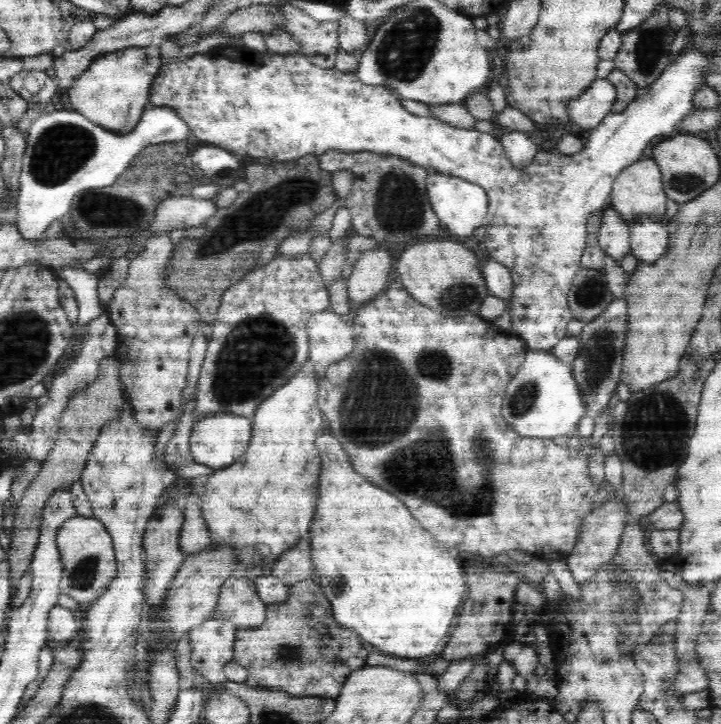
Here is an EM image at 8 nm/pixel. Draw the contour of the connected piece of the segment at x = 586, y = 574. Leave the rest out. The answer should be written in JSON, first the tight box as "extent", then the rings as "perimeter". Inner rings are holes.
{"extent":[566,496,629,585],"perimeter":[[[610,496],[600,508],[592,509],[589,516],[584,518],[578,543],[574,546],[572,554],[566,560],[574,580],[579,585],[582,582],[586,582],[586,580],[592,580],[596,576],[598,568],[602,568],[604,564],[608,564],[608,562],[611,562],[615,558],[629,516],[625,512],[625,504],[623,503]]]}

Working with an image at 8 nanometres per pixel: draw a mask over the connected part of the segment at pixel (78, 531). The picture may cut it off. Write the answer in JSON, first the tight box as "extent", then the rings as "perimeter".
{"extent":[57,517,117,607],"perimeter":[[[93,517],[70,518],[58,529],[57,544],[63,566],[61,592],[74,598],[82,607],[100,598],[117,575],[113,539],[106,527]]]}

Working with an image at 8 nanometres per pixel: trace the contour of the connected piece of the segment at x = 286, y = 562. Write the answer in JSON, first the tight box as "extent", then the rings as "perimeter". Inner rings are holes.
{"extent":[270,540,315,586],"perimeter":[[[306,540],[298,542],[284,552],[270,566],[272,575],[291,586],[297,582],[308,580],[315,574],[315,566],[310,560],[310,544]],[[288,574],[300,574],[300,576],[288,576]]]}

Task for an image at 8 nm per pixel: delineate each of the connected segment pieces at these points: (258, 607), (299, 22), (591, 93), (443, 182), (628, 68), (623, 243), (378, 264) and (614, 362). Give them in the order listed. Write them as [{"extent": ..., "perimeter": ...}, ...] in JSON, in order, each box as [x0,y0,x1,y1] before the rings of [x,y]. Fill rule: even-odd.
[{"extent":[214,574,267,629],"perimeter":[[[240,574],[228,578],[218,594],[214,618],[233,622],[239,629],[261,626],[267,620],[267,604],[258,597],[254,581]]]},{"extent":[278,6,341,69],"perimeter":[[[282,6],[278,10],[286,21],[284,31],[298,41],[311,62],[324,69],[335,68],[336,54],[341,49],[339,22],[320,23],[294,6]]]},{"extent":[568,78,616,132],"perimeter":[[[598,78],[588,90],[568,102],[570,121],[582,128],[580,132],[592,130],[611,112],[615,100],[616,87],[607,78]]]},{"extent":[426,171,489,238],"perimeter":[[[434,171],[426,177],[426,192],[432,209],[440,219],[440,226],[444,230],[450,230],[458,238],[474,234],[474,230],[485,221],[485,216],[489,210],[488,195],[473,182],[454,177],[448,173]]]},{"extent":[613,2,677,88],"perimeter":[[[662,2],[641,26],[624,33],[621,48],[613,58],[616,68],[636,83],[638,88],[648,88],[669,66],[670,48],[677,33],[670,29],[670,11],[671,8]]]},{"extent":[597,208,631,261],"perimeter":[[[613,208],[603,209],[599,215],[601,225],[597,237],[600,246],[606,256],[620,261],[631,252],[630,224]]]},{"extent":[347,248,392,309],"perimeter":[[[374,248],[360,255],[347,281],[347,293],[355,309],[374,300],[387,288],[391,270],[392,256],[385,249]]]},{"extent":[571,298,628,417],"perimeter":[[[615,298],[600,316],[584,323],[582,332],[578,334],[580,350],[571,363],[572,374],[580,386],[587,414],[595,417],[602,411],[608,410],[608,402],[614,396],[616,387],[620,384],[624,344],[626,344],[626,328],[628,328],[628,312],[626,300]]]}]

